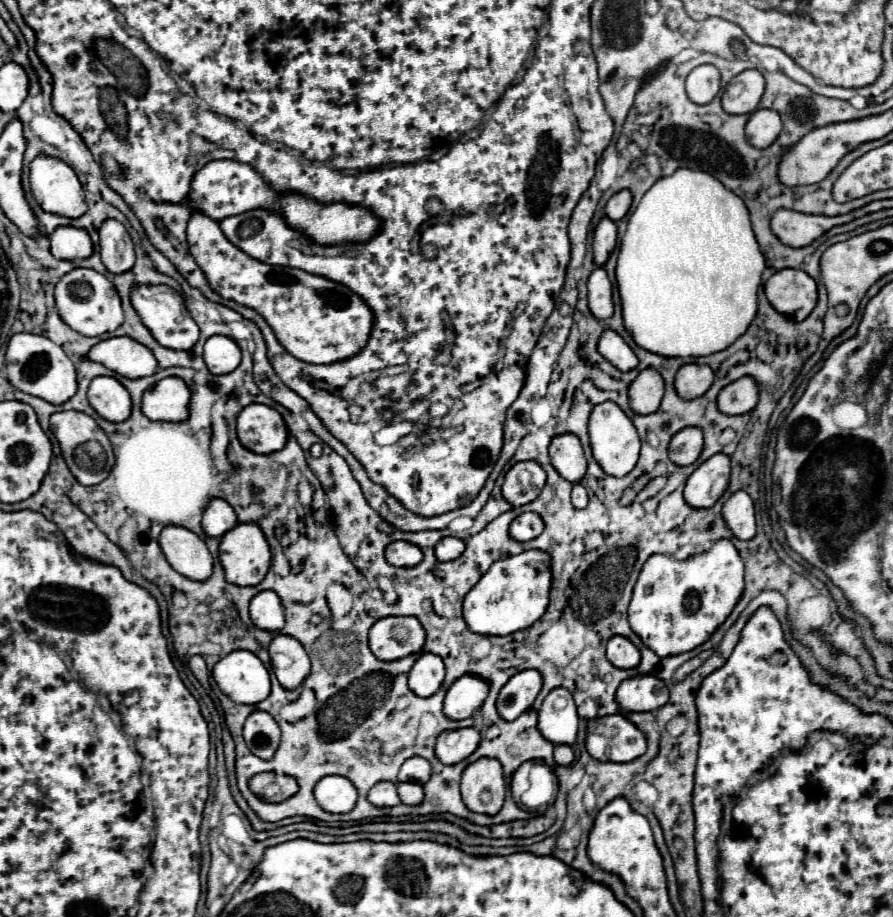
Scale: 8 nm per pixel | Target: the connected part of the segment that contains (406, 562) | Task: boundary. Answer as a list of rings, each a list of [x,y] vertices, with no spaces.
[[[398,540],[386,546],[384,556],[392,566],[416,566],[422,560],[422,550],[410,542]]]

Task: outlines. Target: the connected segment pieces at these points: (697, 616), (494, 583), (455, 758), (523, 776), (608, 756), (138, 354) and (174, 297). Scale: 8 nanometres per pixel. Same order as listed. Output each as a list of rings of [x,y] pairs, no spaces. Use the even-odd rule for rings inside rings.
[[[726,538],[716,540],[706,552],[686,560],[652,554],[636,580],[628,606],[628,622],[640,640],[660,658],[690,652],[704,644],[728,618],[744,590],[744,562]]]
[[[528,550],[518,556],[496,560],[480,582],[464,596],[464,620],[482,636],[506,636],[530,628],[548,608],[550,558],[542,550]]]
[[[460,728],[460,730],[442,732],[436,742],[436,758],[448,766],[458,764],[478,748],[480,740],[482,736],[476,728]]]
[[[524,762],[524,764],[516,770],[516,774],[514,774],[514,778],[512,778],[512,798],[516,800],[516,804],[520,804],[522,792],[526,792],[528,786],[530,786],[530,784],[528,784],[530,768],[532,768],[532,762]]]
[[[622,714],[604,716],[588,724],[586,750],[594,760],[630,762],[646,752],[646,736]]]
[[[122,336],[98,342],[90,352],[88,358],[106,366],[108,370],[124,376],[124,378],[144,378],[158,372],[158,362],[154,354],[142,346],[140,342]]]
[[[134,286],[130,292],[130,302],[138,312],[142,324],[150,330],[152,338],[170,350],[190,350],[198,340],[198,326],[184,306],[184,298],[170,286]]]

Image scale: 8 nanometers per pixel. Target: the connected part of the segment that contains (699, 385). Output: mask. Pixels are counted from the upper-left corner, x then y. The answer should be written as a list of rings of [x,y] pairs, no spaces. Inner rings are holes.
[[[684,364],[680,370],[678,370],[678,376],[676,376],[676,392],[678,396],[682,396],[684,400],[692,400],[694,396],[702,396],[710,384],[714,380],[714,372],[710,366],[702,364]]]

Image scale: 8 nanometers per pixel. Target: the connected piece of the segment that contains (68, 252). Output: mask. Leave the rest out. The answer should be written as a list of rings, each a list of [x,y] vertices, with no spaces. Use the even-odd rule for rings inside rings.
[[[62,226],[50,238],[50,250],[58,260],[78,260],[92,254],[92,240],[86,230]]]

